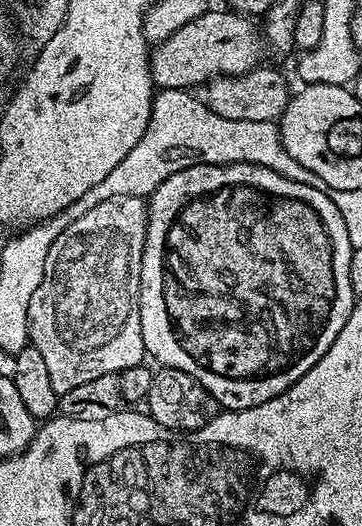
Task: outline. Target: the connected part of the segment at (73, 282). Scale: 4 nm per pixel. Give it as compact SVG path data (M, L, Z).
M114 196L110 200L102 200L102 204L94 204L90 212L78 216L67 228L50 244L50 252L46 256L46 272L42 272L42 284L34 292L30 299L30 312L28 313L28 341L34 348L38 348L42 361L50 375L50 384L54 384L54 392L59 396L70 392L70 388L78 388L78 384L86 384L89 380L95 380L97 376L107 374L119 375L121 370L134 368L145 361L146 351L142 340L142 320L140 319L140 280L134 276L139 271L146 228L148 227L148 203L138 196Z

